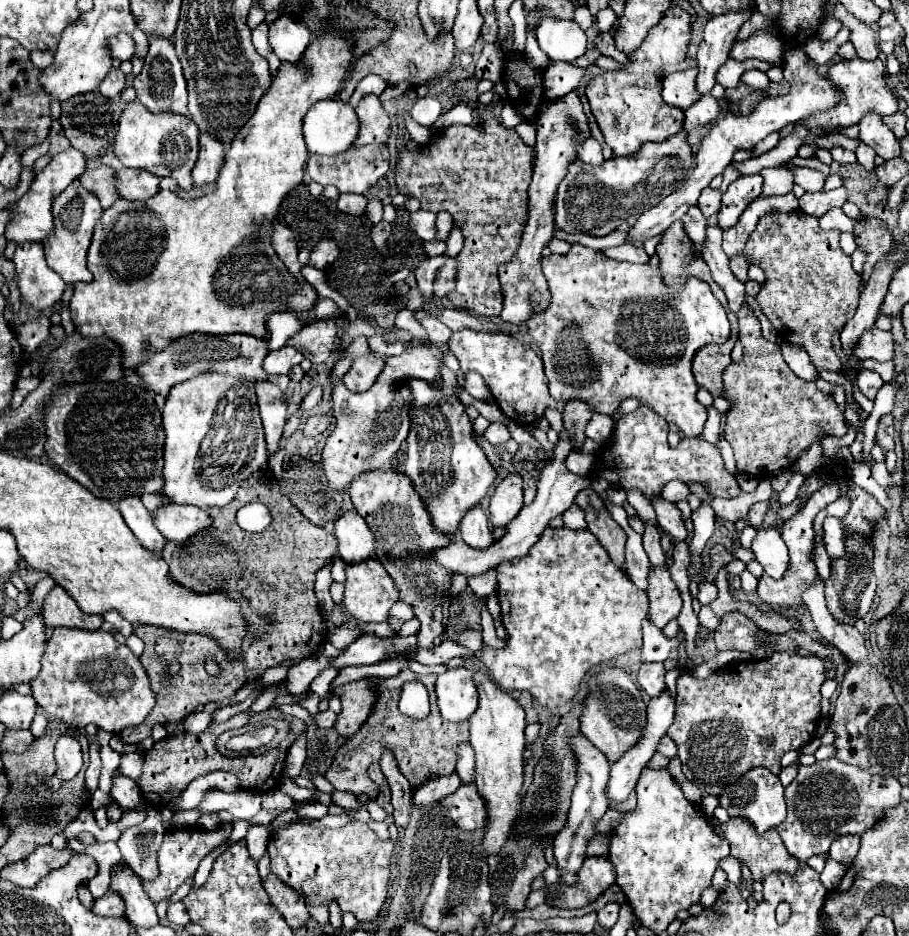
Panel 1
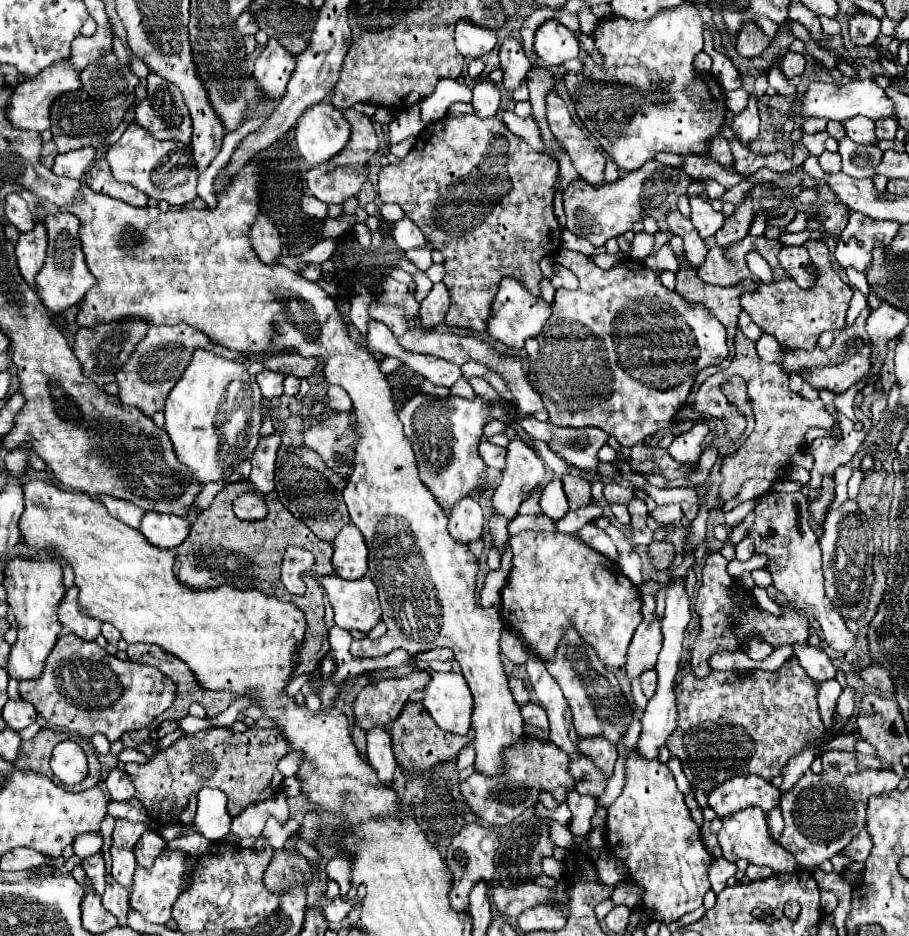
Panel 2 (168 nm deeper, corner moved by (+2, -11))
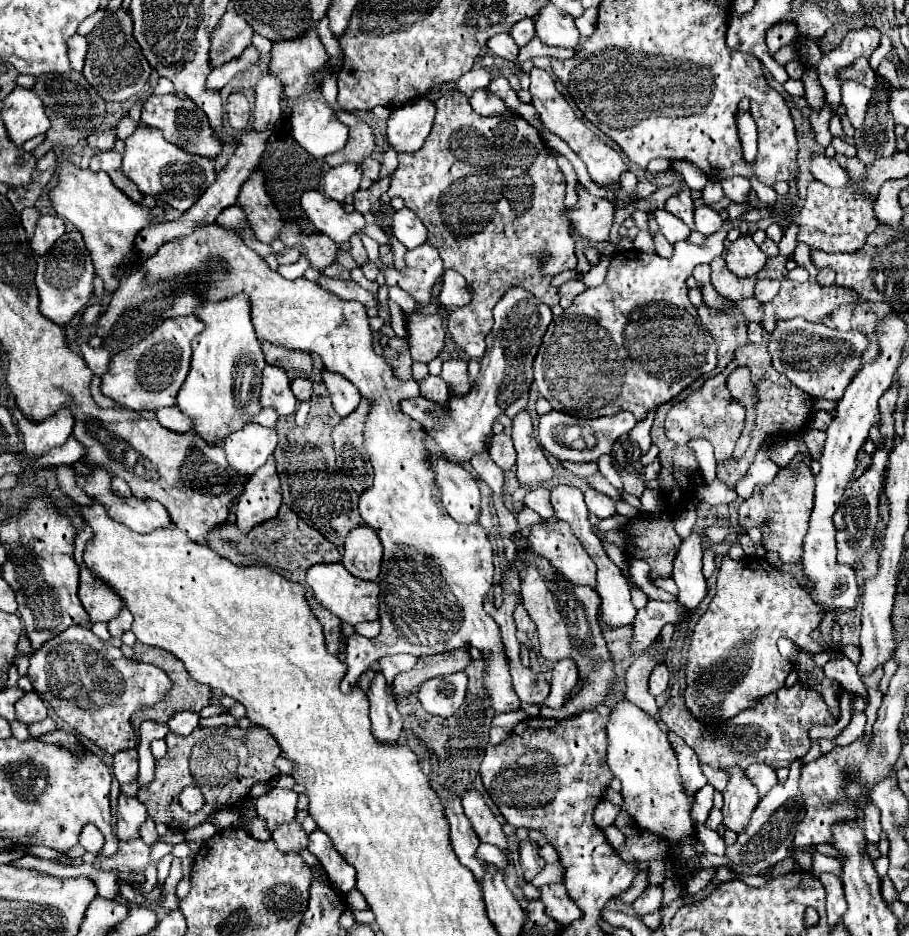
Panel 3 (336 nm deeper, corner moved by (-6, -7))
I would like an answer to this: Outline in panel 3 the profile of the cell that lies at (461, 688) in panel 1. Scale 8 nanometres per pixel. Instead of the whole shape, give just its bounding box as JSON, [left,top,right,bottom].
[417,672,467,718]

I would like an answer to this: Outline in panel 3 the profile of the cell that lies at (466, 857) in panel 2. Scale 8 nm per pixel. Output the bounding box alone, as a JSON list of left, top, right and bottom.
[463,790,507,848]

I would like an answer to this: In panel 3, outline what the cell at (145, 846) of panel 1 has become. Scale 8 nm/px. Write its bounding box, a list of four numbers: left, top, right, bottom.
[139,818,159,846]

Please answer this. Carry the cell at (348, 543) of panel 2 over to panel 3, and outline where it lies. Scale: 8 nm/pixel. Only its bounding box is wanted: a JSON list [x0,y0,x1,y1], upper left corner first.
[343,526,383,580]

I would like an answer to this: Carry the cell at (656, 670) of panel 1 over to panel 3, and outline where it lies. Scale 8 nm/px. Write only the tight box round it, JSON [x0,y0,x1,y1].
[649,664,669,696]

